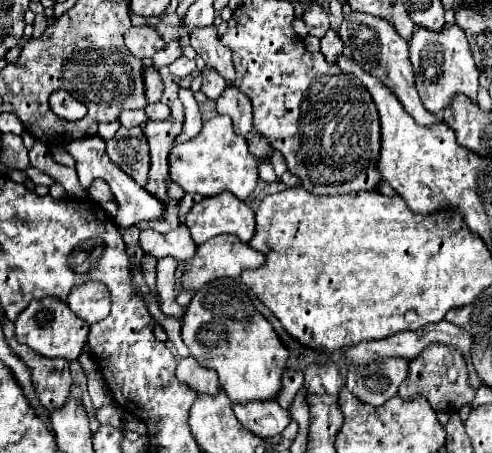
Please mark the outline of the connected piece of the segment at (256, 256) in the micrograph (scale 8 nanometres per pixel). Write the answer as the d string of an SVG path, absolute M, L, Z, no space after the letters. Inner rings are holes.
M220 235L220 237L212 237L212 241L206 241L204 245L198 247L194 259L186 261L186 275L184 275L184 291L194 291L200 289L204 283L214 281L214 279L236 279L242 275L242 271L246 269L256 269L260 265L264 265L264 253L258 253L254 247L250 247L248 243L238 241L238 237L232 235Z

